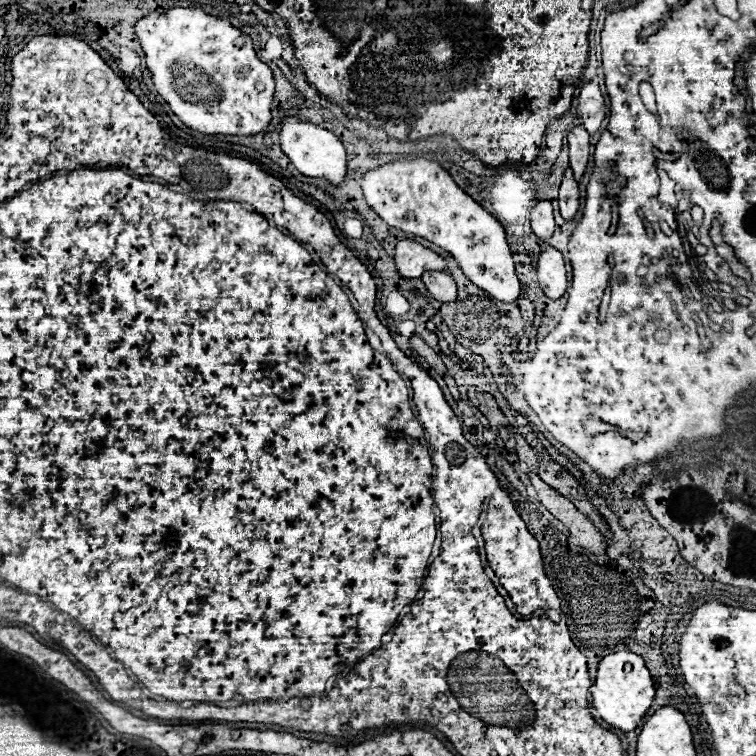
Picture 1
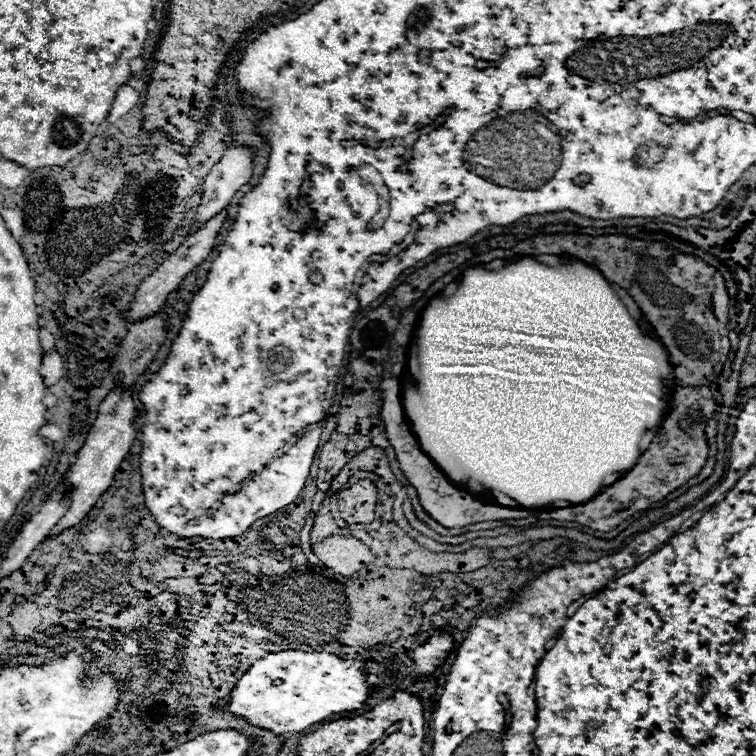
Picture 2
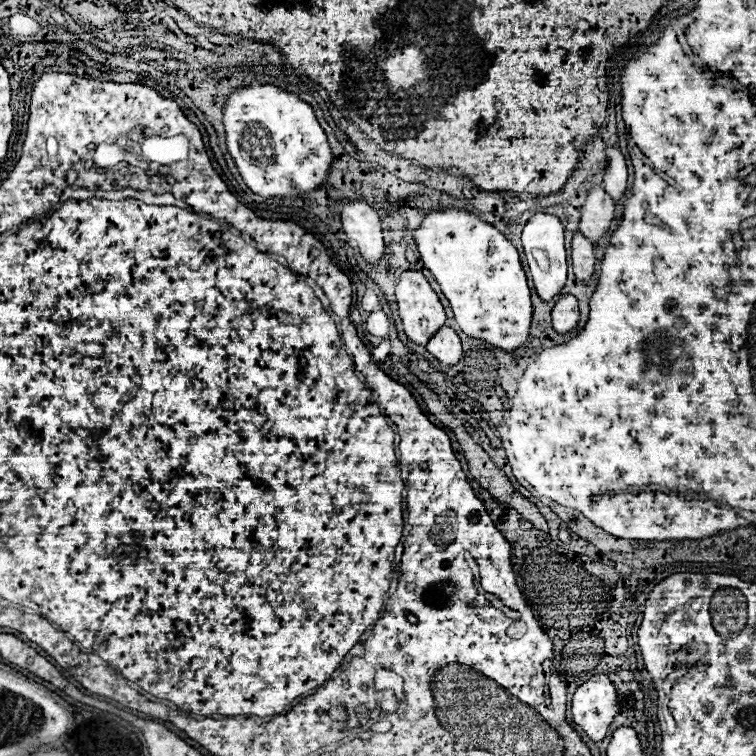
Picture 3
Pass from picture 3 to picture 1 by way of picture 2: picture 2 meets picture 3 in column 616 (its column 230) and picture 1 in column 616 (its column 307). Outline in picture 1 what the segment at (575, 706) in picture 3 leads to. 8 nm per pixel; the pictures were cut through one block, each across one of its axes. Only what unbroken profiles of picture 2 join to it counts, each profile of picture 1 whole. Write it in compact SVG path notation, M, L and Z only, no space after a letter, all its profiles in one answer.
M620 650L600 660L594 684L590 686L590 704L596 710L596 716L600 716L604 722L622 732L630 732L640 724L652 700L654 700L654 682L644 660L638 654Z

